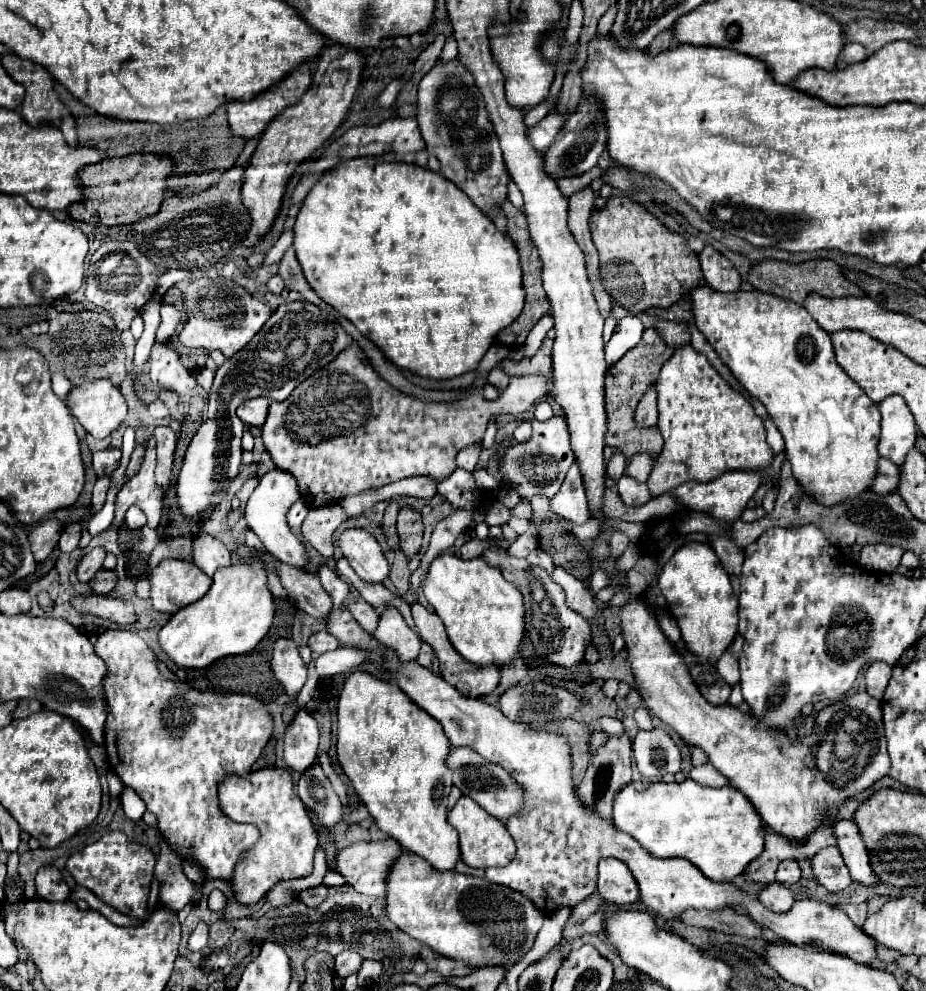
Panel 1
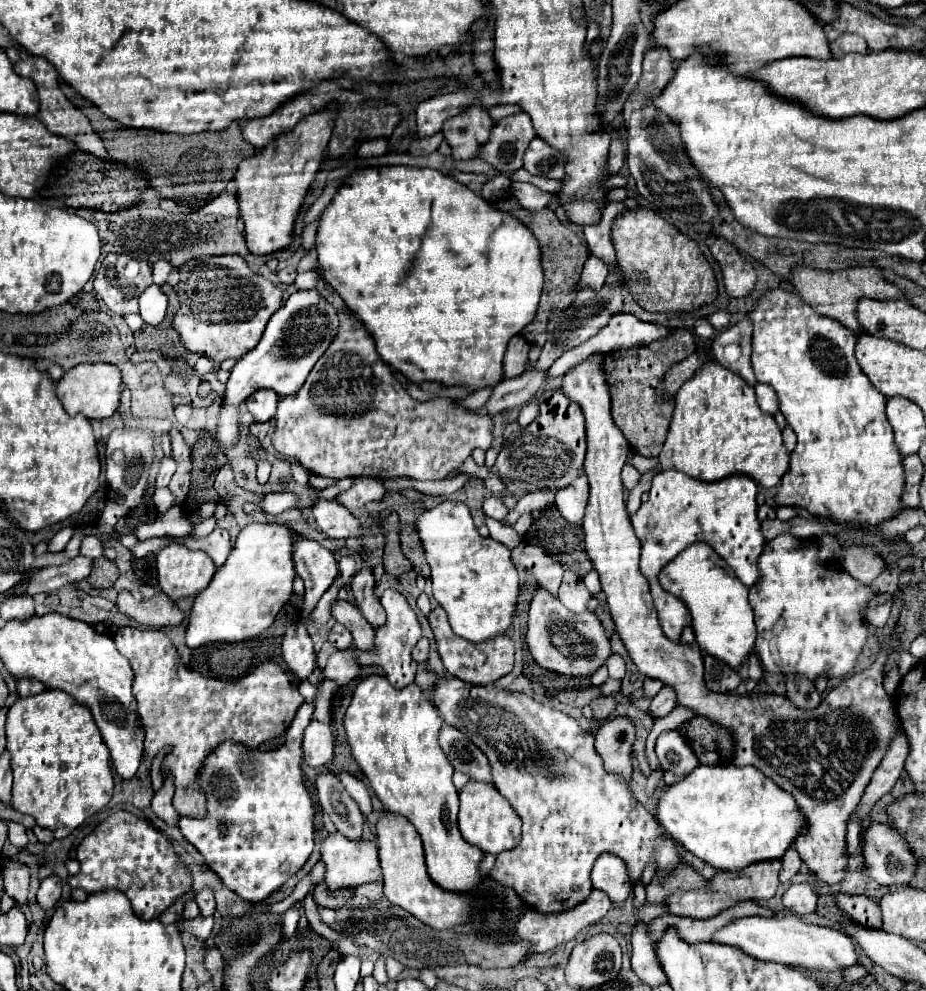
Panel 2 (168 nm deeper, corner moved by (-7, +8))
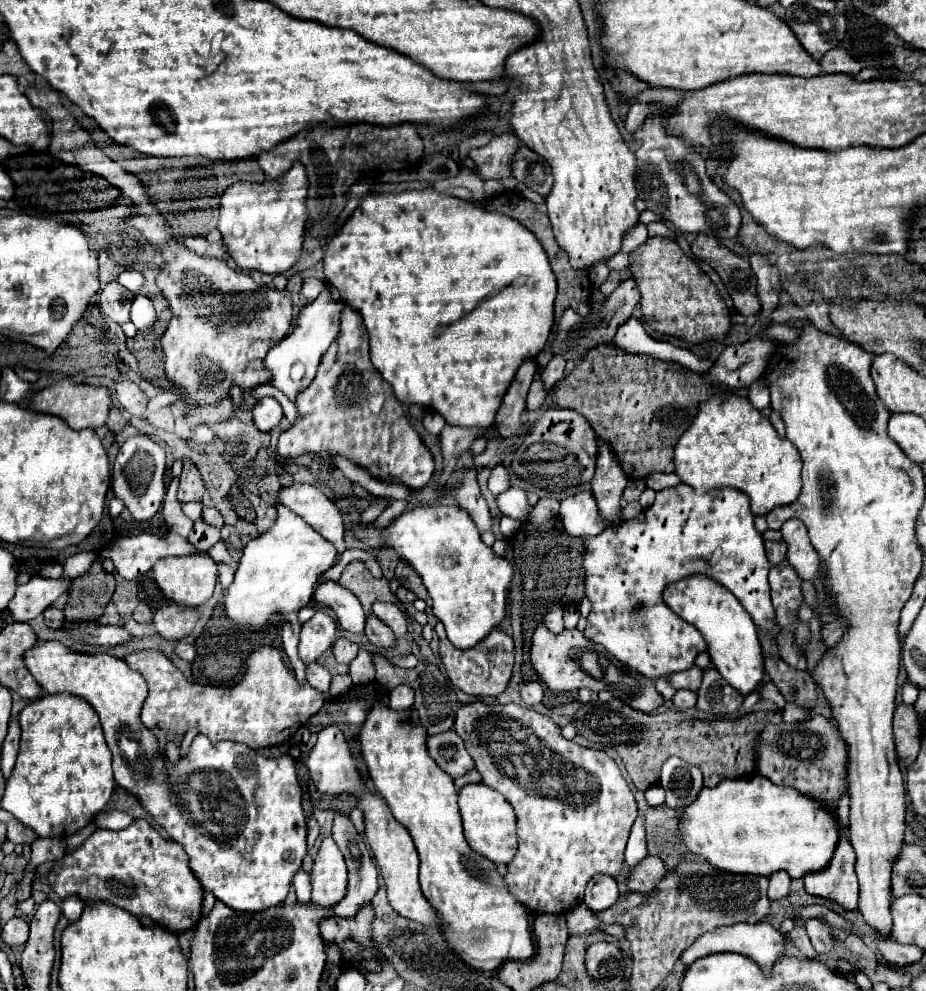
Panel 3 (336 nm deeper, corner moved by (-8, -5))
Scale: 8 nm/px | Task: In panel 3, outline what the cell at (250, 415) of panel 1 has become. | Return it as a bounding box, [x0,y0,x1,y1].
[253,397,283,433]

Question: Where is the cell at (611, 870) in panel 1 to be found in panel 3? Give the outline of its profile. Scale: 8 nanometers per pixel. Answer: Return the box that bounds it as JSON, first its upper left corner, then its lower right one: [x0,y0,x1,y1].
[583,875,619,913]

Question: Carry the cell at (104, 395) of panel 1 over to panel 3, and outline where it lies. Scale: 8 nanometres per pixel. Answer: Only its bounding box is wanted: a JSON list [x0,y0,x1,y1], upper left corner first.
[29,381,111,429]

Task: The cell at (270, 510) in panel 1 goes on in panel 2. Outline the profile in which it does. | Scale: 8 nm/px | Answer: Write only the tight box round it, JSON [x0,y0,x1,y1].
[294,536,338,618]

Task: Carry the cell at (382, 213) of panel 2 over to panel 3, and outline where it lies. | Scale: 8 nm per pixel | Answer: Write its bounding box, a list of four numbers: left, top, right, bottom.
[323,189,557,429]

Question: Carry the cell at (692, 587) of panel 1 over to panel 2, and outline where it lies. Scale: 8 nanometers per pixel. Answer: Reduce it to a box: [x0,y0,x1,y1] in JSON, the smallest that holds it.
[660,544,756,670]

